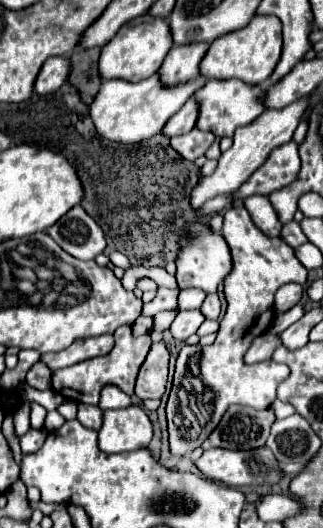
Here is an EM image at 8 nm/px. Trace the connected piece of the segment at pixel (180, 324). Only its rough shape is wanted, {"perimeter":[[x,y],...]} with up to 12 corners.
{"perimeter":[[180,310],[170,326],[176,340],[192,336],[204,316],[200,310]]}

